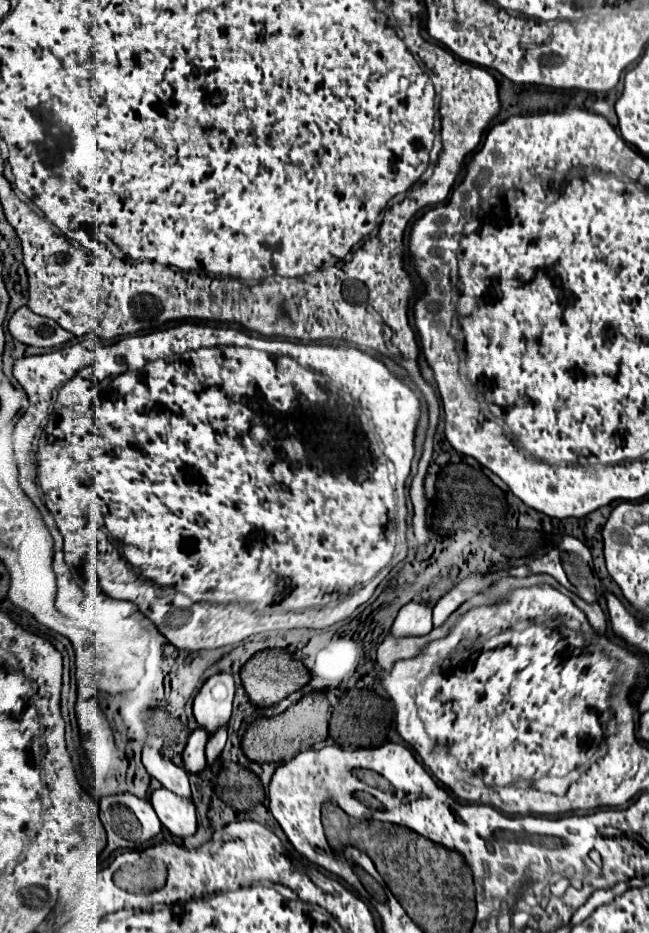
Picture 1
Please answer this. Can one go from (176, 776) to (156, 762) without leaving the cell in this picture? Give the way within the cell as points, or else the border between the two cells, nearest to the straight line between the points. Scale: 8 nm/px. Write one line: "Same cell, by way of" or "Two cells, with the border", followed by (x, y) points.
Same cell, by way of (165, 773)

